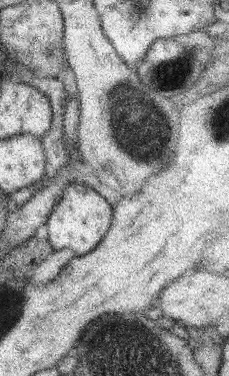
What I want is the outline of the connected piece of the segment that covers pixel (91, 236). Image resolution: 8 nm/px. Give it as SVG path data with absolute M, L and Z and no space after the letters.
M75 182L63 187L63 194L49 214L46 226L47 236L54 250L69 248L76 256L91 252L106 235L112 221L112 205L89 185Z

